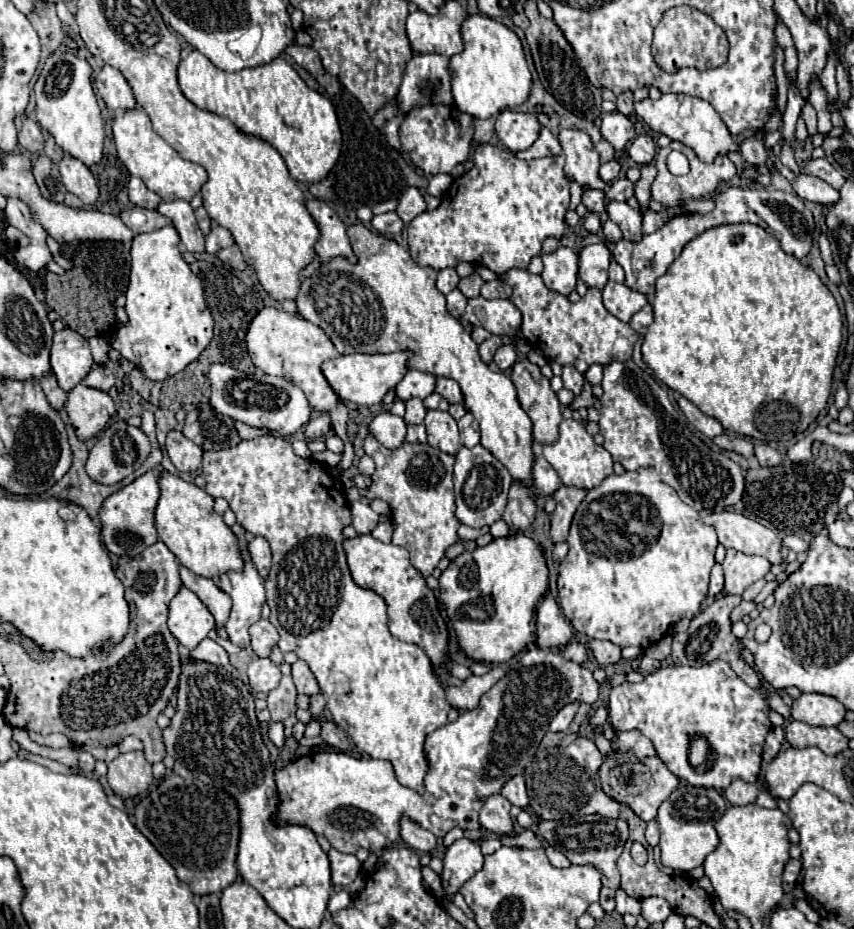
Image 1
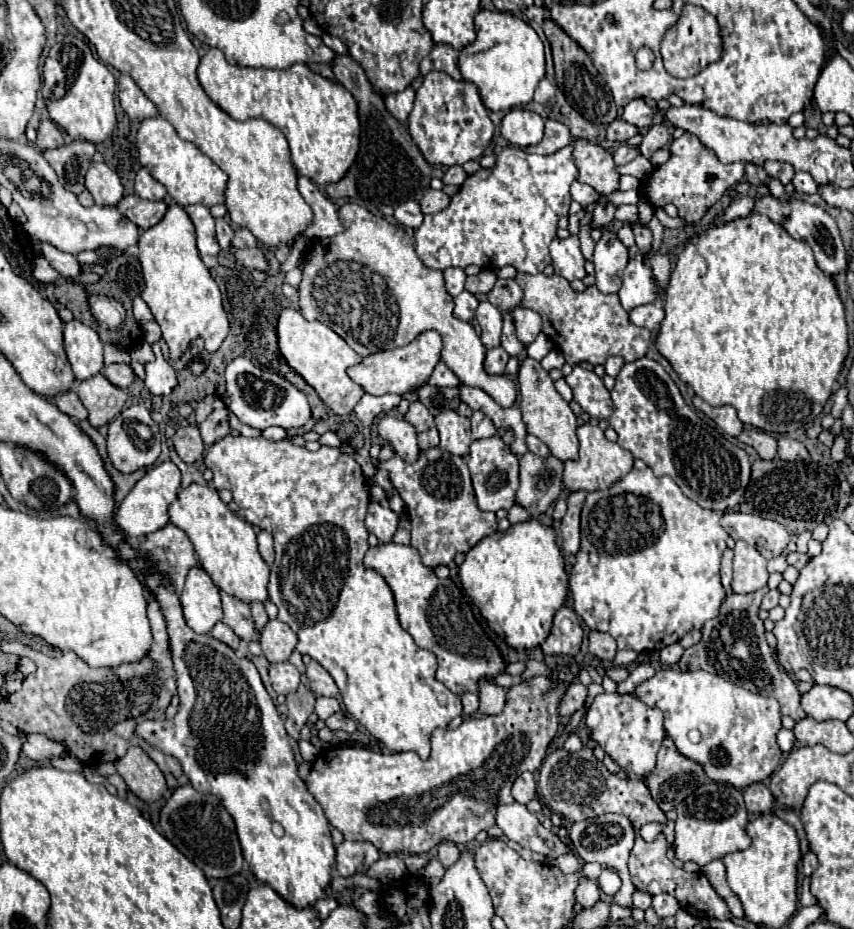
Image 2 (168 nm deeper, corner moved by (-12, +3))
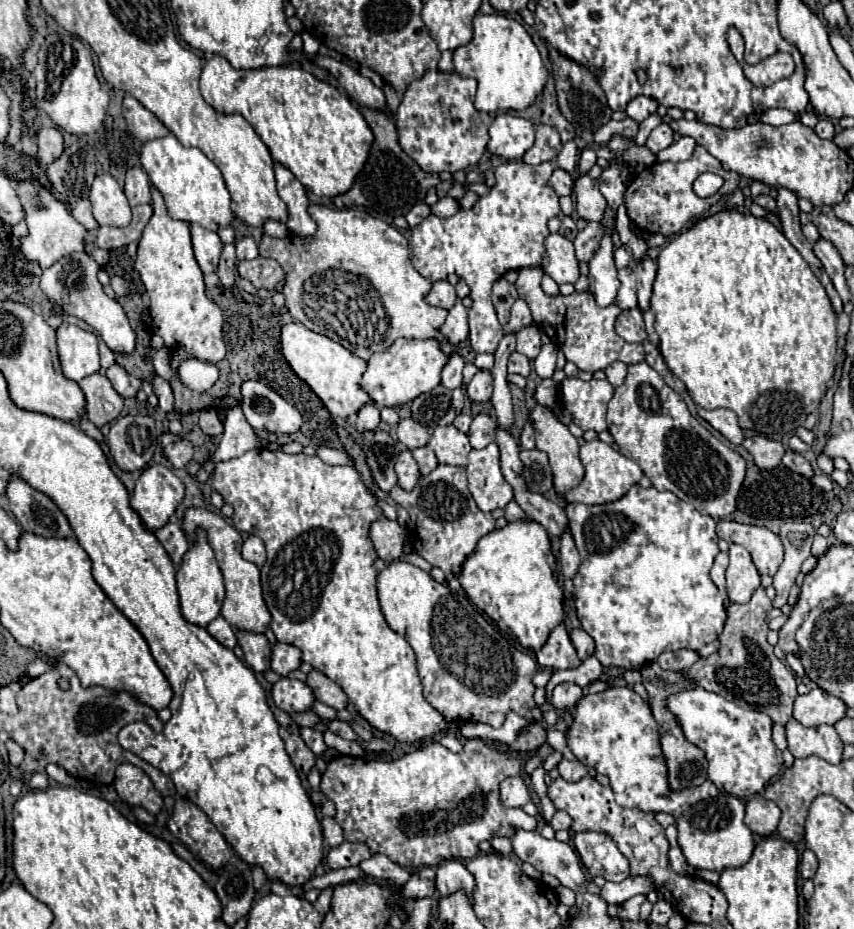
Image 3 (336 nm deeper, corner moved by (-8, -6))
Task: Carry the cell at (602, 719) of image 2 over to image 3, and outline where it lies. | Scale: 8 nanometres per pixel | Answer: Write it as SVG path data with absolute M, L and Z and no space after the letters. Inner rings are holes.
M614 687L604 693L584 695L576 705L574 723L566 741L578 761L610 779L616 803L622 807L636 807L654 813L664 811L678 819L696 801L718 793L712 781L704 781L700 787L680 793L668 789L666 765L658 743L658 725L648 703L628 687Z

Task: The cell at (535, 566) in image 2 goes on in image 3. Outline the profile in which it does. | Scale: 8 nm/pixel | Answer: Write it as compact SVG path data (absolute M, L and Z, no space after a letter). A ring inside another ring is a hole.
M522 519L508 523L504 529L494 529L492 533L484 535L474 553L464 561L462 573L458 577L462 589L470 597L470 601L480 607L498 627L506 627L524 649L538 651L546 643L550 631L562 623L564 609L562 609L562 587L556 579L556 559L550 551L550 539L542 525L532 519Z

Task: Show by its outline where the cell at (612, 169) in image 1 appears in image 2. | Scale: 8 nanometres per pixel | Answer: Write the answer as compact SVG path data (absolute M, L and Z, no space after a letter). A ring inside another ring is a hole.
M620 144L618 150L614 152L614 162L616 164L628 164L630 160L634 160L638 156L638 146L626 146L626 144Z

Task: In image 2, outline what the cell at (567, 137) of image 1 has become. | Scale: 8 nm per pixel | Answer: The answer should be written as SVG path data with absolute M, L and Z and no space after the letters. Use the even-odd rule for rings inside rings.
M576 140L574 142L574 158L580 170L578 180L582 184L592 186L598 194L612 194L618 190L618 172L614 170L612 154L608 154L602 146Z

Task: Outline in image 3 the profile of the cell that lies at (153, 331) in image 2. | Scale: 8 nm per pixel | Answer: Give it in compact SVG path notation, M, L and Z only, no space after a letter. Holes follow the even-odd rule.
M162 347L162 349L158 349L154 353L152 365L156 367L156 375L160 375L166 381L170 381L170 377L172 377L172 371L170 371L170 351L166 347Z

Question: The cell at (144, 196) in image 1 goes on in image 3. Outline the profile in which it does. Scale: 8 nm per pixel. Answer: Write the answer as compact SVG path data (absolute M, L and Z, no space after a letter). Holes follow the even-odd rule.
M132 167L126 173L126 187L124 193L130 201L130 205L142 205L142 203L152 203L152 191L150 191L150 181L144 169Z

